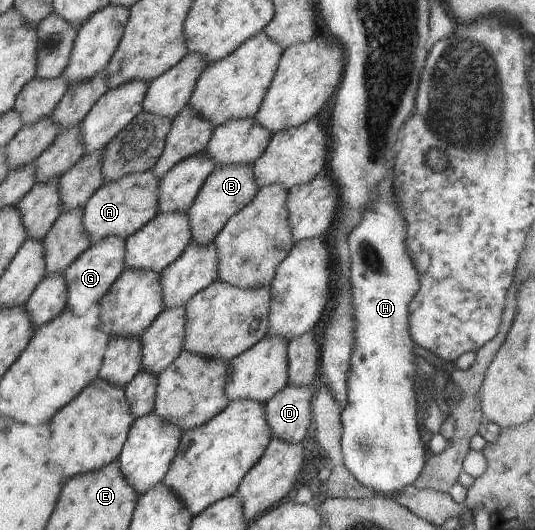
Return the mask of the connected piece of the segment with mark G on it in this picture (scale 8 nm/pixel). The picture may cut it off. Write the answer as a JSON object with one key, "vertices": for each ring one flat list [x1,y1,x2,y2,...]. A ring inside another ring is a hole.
{"vertices":[[108,236,98,244,91,244,86,252,79,257,65,272,64,280,67,282,67,309,74,314,86,315,92,306,111,290,126,270,124,266,125,240,118,236]]}

